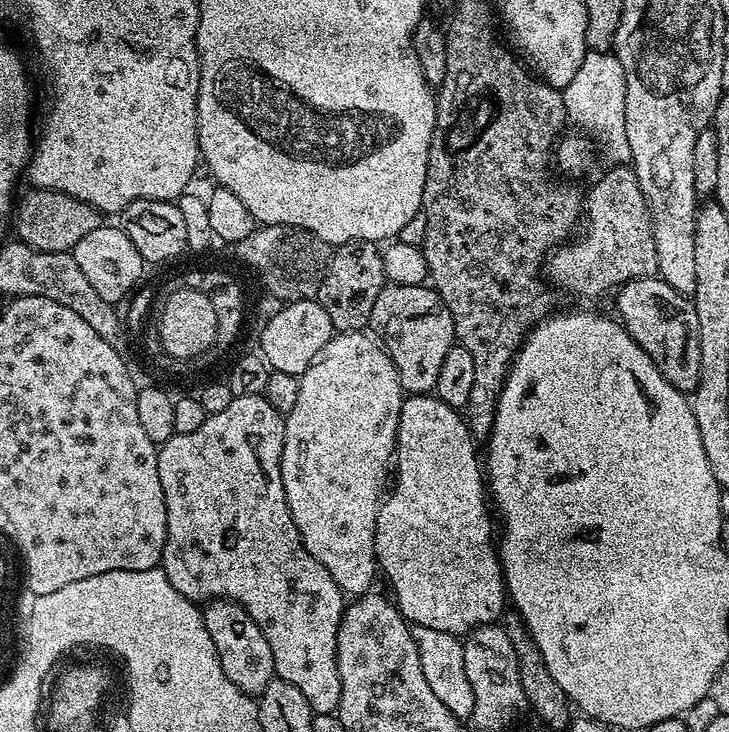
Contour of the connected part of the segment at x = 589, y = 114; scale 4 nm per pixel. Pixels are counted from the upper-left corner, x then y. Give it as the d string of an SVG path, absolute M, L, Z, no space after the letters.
M589 49L584 55L582 66L568 86L562 89L563 105L566 106L569 121L576 124L598 146L610 164L626 164L631 161L629 142L625 130L625 70L611 51Z

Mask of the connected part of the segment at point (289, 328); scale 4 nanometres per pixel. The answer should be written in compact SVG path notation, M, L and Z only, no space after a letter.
M319 299L285 303L264 324L260 332L259 355L273 372L303 376L306 369L316 361L320 352L332 341L334 329L330 314L320 305Z

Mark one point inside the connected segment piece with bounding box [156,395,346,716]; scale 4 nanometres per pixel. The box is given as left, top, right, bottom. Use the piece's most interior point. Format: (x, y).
(229, 533)

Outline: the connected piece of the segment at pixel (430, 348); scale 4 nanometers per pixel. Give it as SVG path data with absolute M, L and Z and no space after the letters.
M385 283L384 289L374 301L374 310L370 310L368 328L371 335L379 340L380 347L388 353L400 375L400 387L408 394L428 394L433 391L438 382L438 374L442 372L442 362L446 362L446 354L457 343L454 330L454 318L442 302L435 288L419 284L418 286L398 286Z

